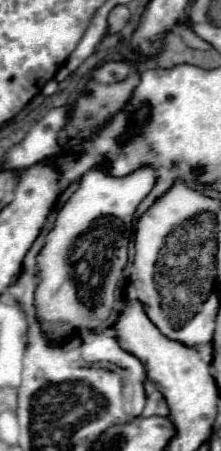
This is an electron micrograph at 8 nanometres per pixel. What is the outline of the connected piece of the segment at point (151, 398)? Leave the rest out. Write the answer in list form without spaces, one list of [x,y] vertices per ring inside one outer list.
[[[154,391],[154,393],[148,395],[148,401],[146,401],[146,407],[144,407],[142,415],[144,417],[154,417],[154,415],[166,417],[168,415],[168,407],[164,403],[164,397],[158,391]]]

